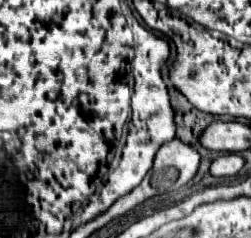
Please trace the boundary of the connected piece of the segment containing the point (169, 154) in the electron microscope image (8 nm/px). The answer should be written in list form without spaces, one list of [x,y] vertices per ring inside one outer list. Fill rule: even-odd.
[[[172,139],[160,147],[160,153],[156,153],[154,159],[154,171],[162,171],[166,167],[176,167],[180,171],[176,185],[186,185],[198,173],[200,153],[192,145]]]

